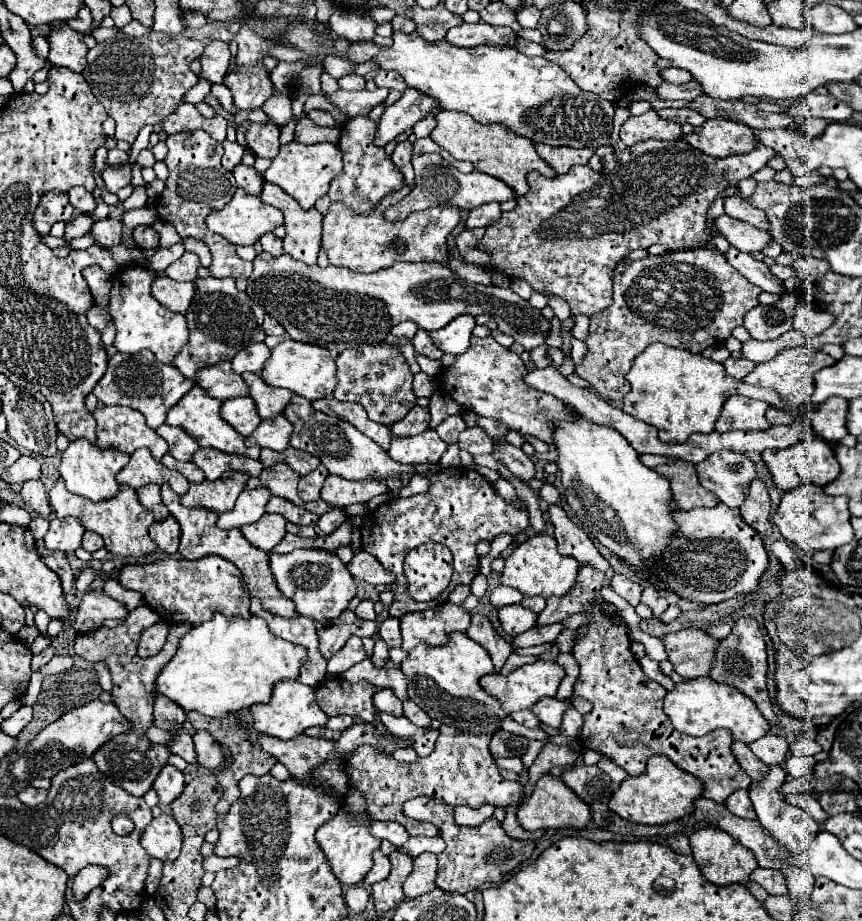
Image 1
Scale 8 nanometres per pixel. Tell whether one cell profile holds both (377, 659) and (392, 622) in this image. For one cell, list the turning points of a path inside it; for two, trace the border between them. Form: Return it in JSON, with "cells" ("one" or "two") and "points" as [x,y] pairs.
{"cells":"two","points":[[377,632],[379,632],[380,637],[388,644],[389,648]]}

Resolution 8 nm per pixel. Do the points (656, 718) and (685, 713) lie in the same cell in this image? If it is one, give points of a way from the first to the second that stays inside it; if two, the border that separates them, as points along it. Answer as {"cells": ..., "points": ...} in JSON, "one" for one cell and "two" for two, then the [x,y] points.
{"cells":"two","points":[[667,691],[663,700],[663,710],[670,718],[672,725],[680,733],[685,733],[692,737],[700,737]]}

